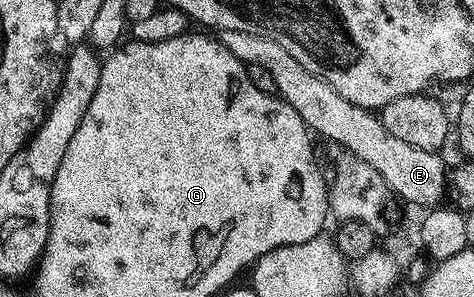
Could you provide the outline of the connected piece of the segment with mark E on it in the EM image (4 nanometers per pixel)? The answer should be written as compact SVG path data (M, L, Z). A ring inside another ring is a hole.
M227 29L220 32L221 44L233 54L240 63L246 65L263 65L268 69L271 78L275 80L277 94L303 117L306 127L314 136L322 135L333 143L338 143L339 148L353 154L360 161L375 169L383 177L392 194L397 199L406 199L422 209L436 208L443 199L447 189L447 166L440 158L438 152L427 149L415 149L415 145L407 145L399 137L387 133L380 118L370 108L360 107L347 97L343 97L327 81L323 81L315 73L303 69L283 45L271 41L271 37L259 37L259 33L243 33L239 29Z

